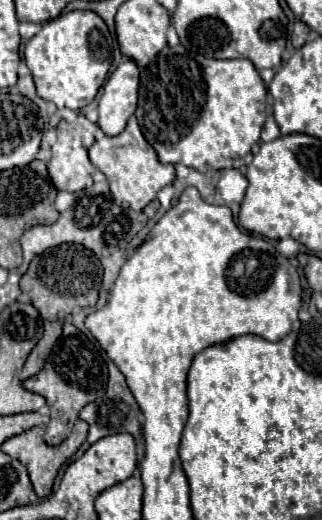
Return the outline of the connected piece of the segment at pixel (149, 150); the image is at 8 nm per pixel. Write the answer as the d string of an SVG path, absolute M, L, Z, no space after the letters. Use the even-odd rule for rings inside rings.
M132 116L128 120L128 126L118 136L104 136L96 140L88 150L90 162L106 176L110 184L112 198L118 206L130 208L130 210L142 210L146 204L150 204L156 198L156 192L164 186L174 182L174 166L162 164L154 152L154 148L144 140L140 126L136 118Z

